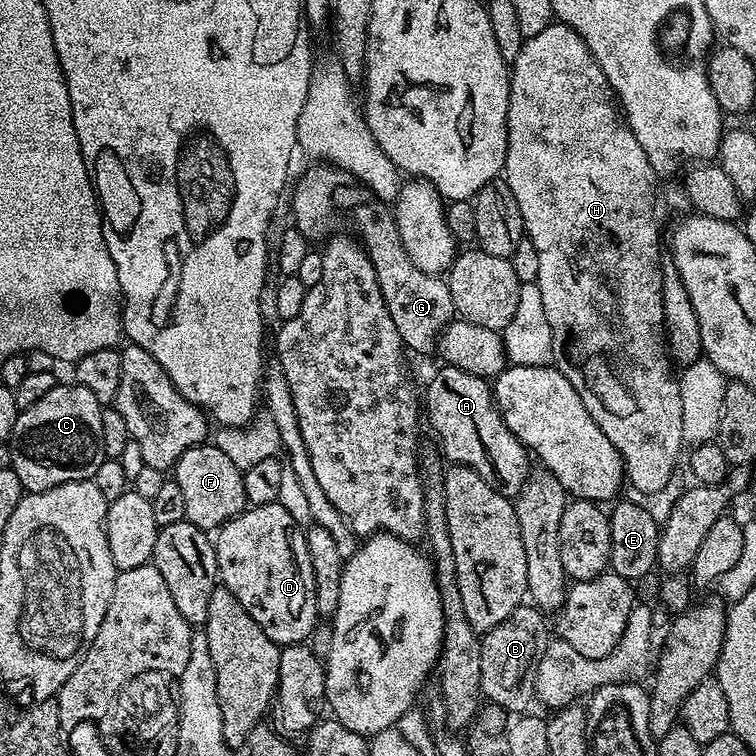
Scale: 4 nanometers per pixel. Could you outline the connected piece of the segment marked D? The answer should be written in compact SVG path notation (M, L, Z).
M279 502L274 504L258 504L255 506L245 507L233 520L227 520L222 527L215 533L214 543L216 546L216 570L218 580L223 587L230 590L230 594L234 594L234 598L238 598L238 602L242 602L242 606L246 606L246 614L250 614L250 618L254 618L254 622L258 622L258 626L262 626L265 634L272 639L275 644L298 644L307 641L308 635L316 628L316 620L318 621L318 613L316 611L316 595L314 594L314 570L310 566L310 554L306 550L306 538L302 531L301 525L294 522L294 518L290 518L290 514L286 514L286 510Z

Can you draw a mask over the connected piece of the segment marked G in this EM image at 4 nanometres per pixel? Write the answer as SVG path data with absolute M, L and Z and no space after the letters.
M369 198L365 204L357 203L351 209L351 223L359 243L374 266L384 305L388 307L390 318L394 318L394 326L405 349L409 353L417 352L420 356L428 356L431 352L433 355L444 327L451 324L456 316L454 298L450 298L447 279L414 266L403 248L396 220L387 203L375 198Z

